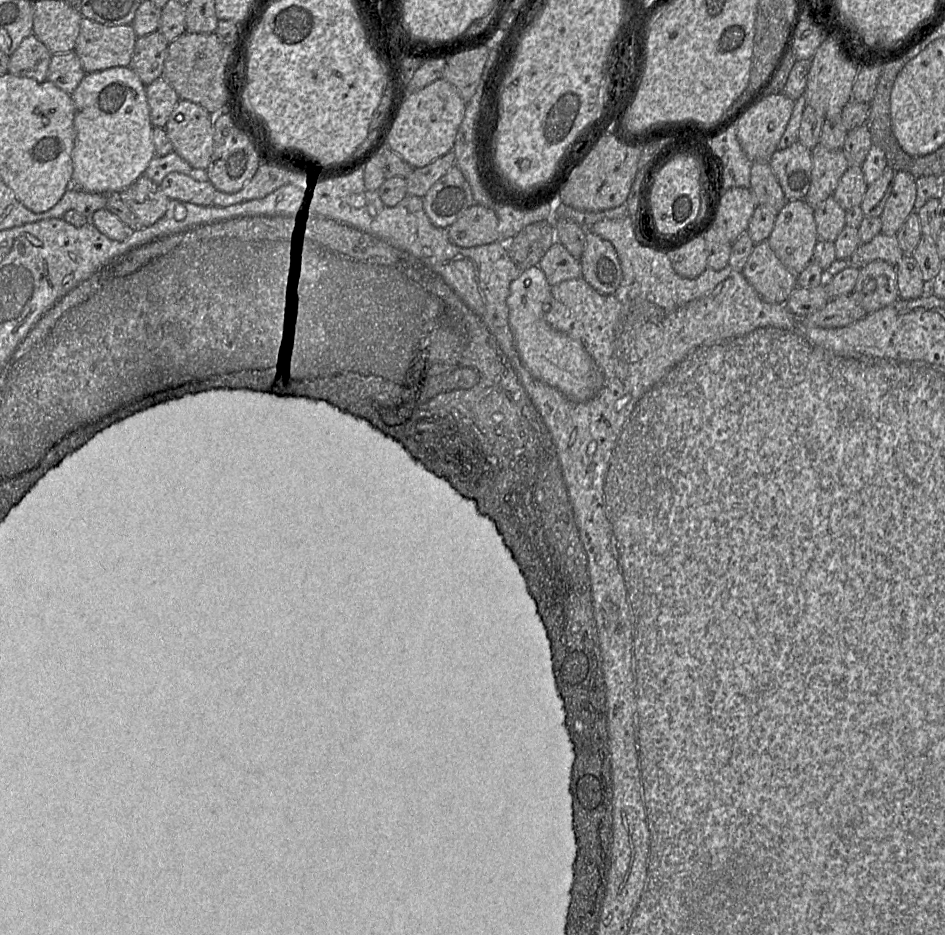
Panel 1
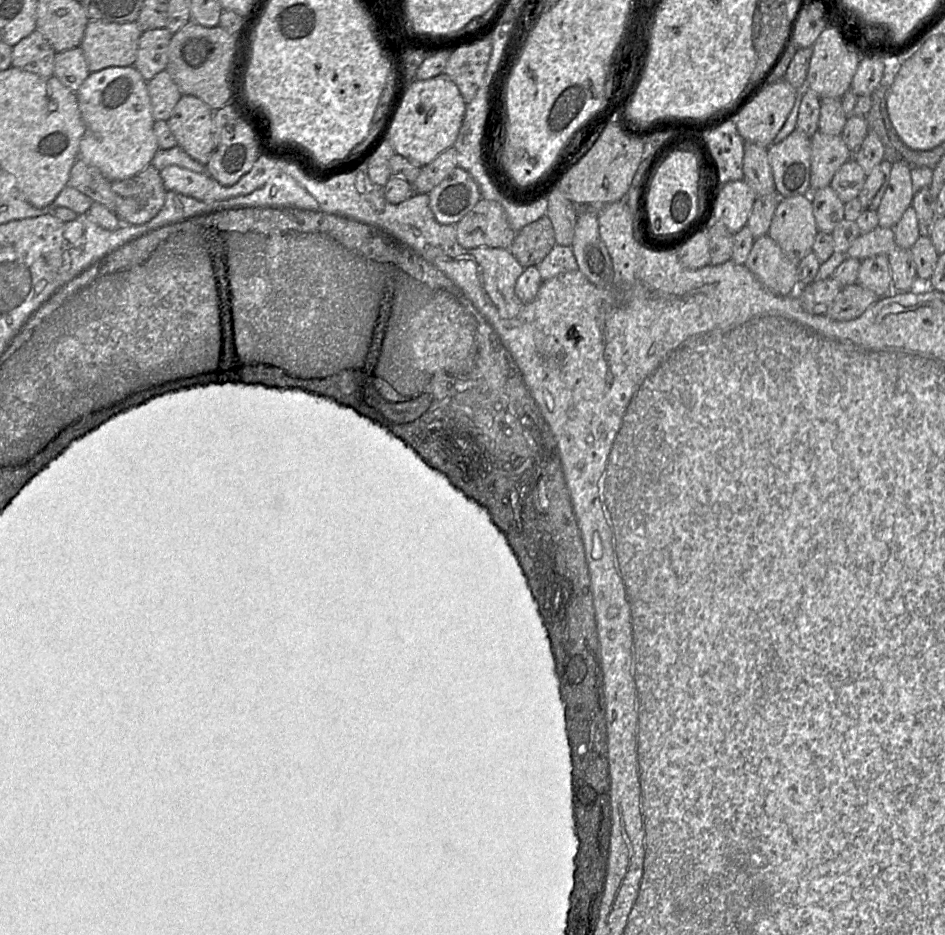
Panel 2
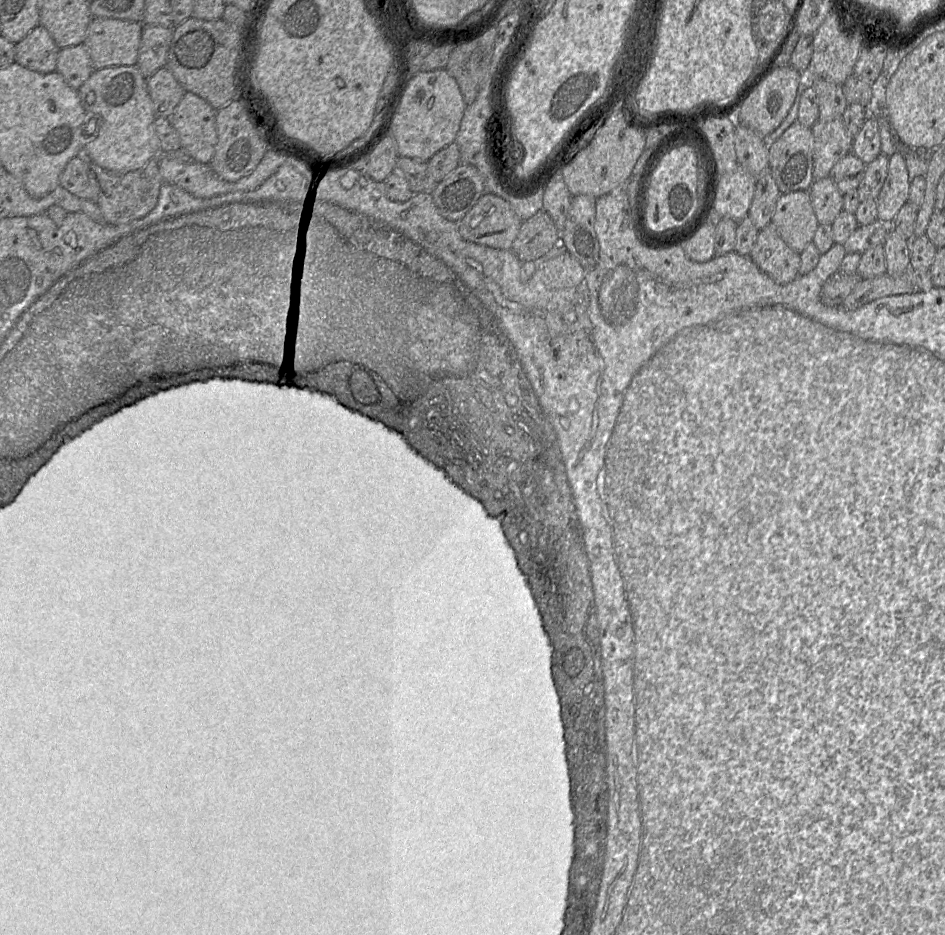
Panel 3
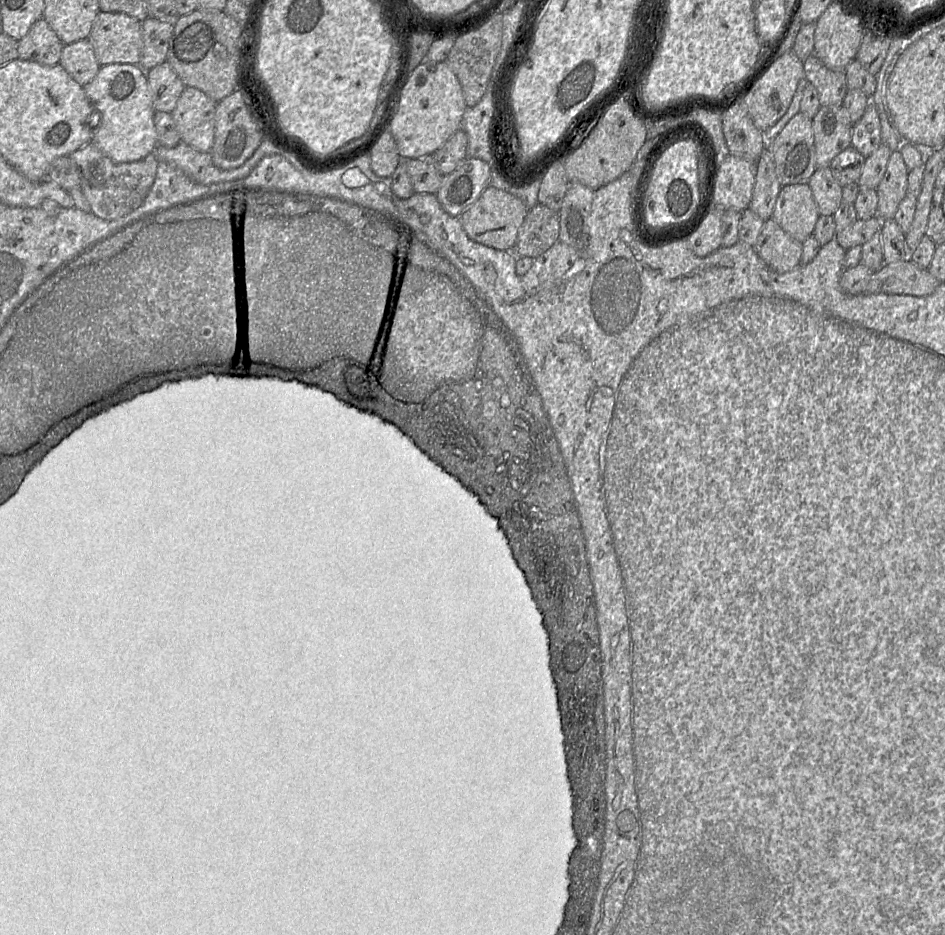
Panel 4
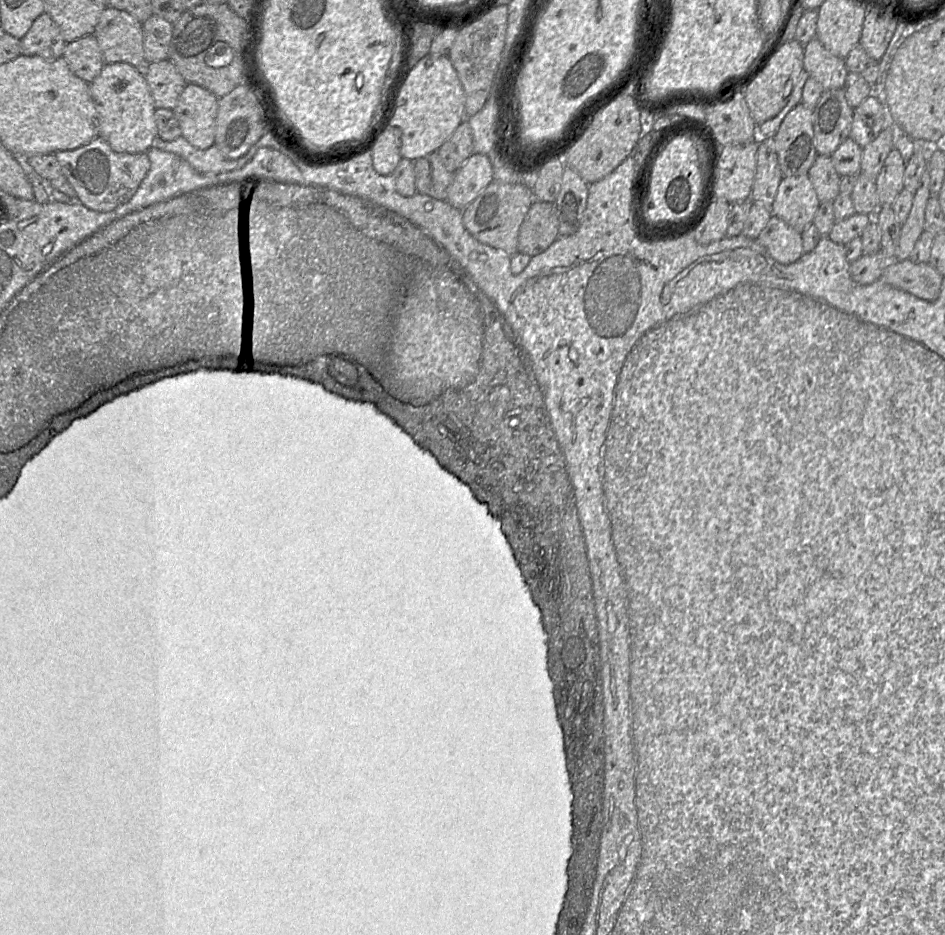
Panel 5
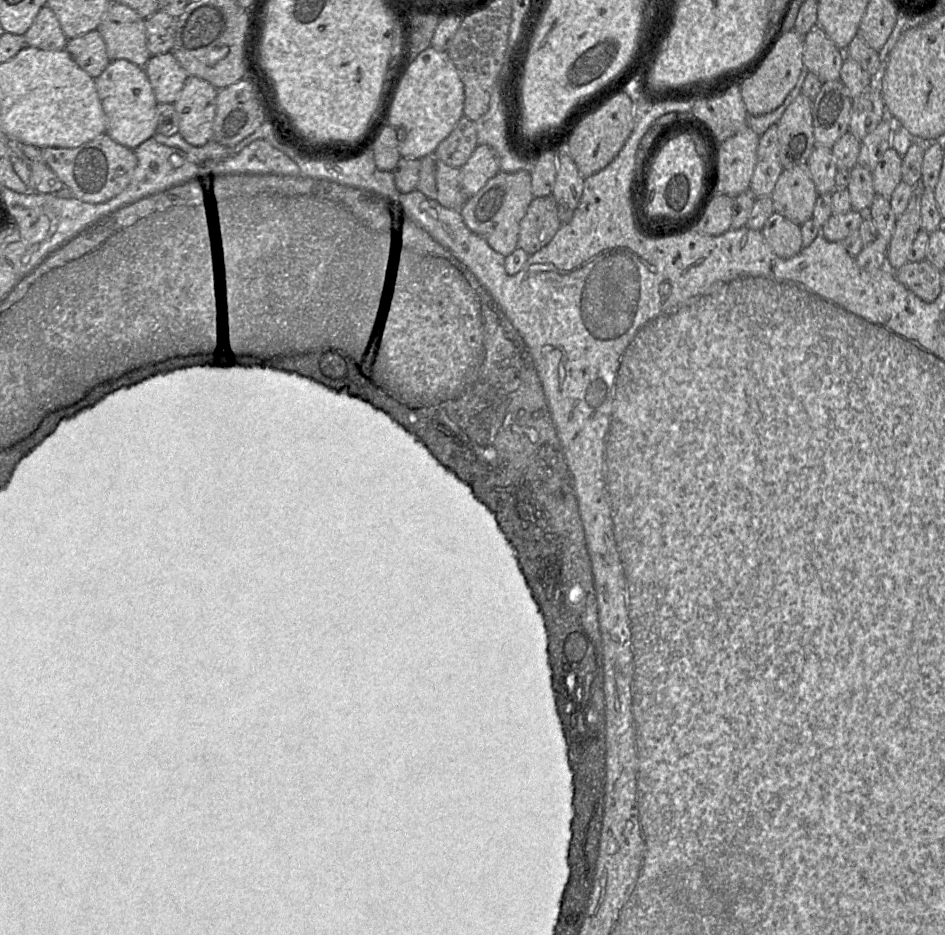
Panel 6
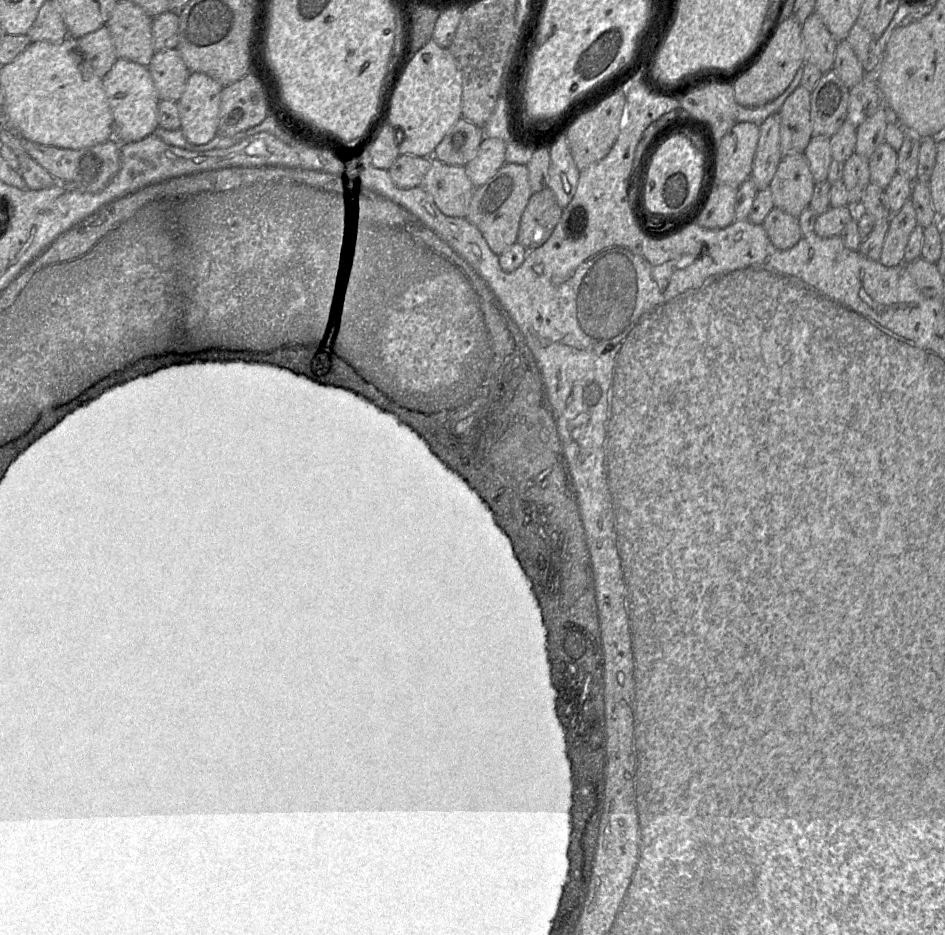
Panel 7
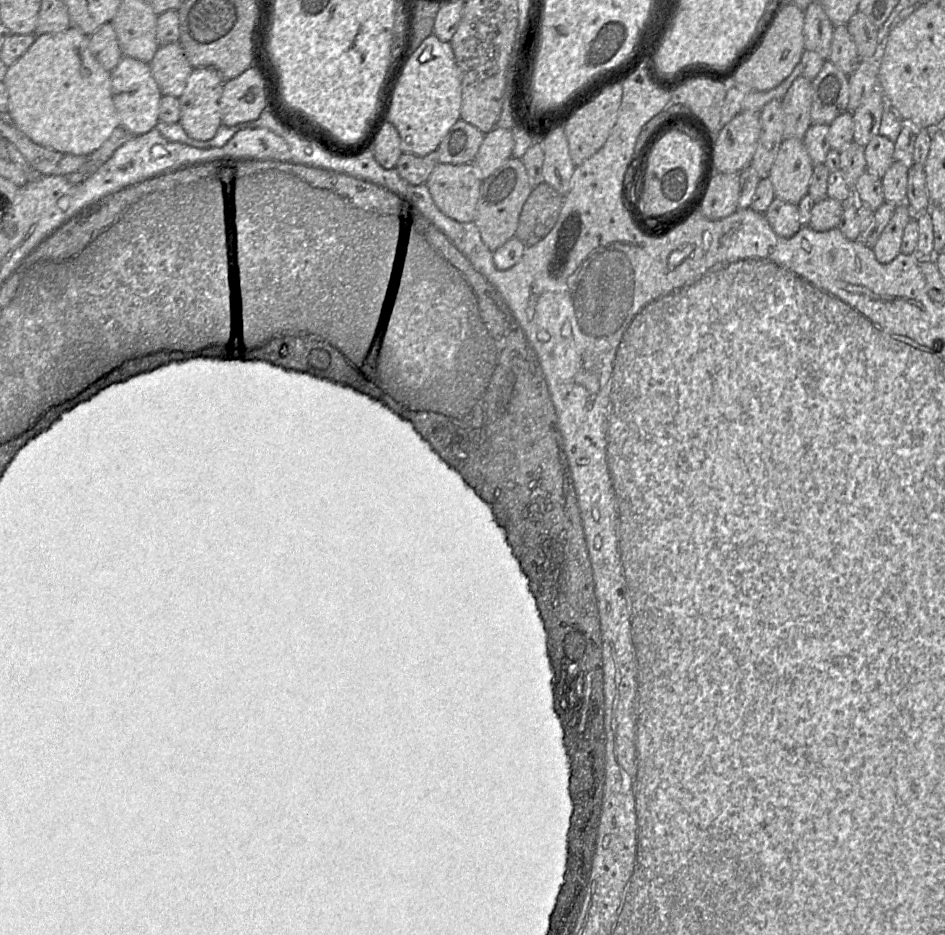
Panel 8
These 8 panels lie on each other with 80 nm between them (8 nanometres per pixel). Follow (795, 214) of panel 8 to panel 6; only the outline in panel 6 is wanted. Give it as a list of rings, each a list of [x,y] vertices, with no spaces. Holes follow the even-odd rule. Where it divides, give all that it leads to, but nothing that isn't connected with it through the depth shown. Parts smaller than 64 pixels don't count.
[[[774,212],[761,231],[776,255],[787,259],[798,254],[803,248],[800,226]]]

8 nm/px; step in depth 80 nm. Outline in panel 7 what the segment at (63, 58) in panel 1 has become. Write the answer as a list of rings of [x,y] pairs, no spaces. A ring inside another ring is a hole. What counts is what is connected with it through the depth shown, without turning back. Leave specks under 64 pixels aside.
[[[106,25],[78,39],[78,45],[96,75],[103,78],[117,60]]]

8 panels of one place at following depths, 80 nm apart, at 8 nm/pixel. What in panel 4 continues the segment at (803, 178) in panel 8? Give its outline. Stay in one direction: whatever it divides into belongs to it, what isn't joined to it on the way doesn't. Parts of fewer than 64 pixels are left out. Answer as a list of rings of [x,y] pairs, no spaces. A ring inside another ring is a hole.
[[[809,183],[783,185],[772,217],[792,238],[803,243],[813,234],[820,214]]]

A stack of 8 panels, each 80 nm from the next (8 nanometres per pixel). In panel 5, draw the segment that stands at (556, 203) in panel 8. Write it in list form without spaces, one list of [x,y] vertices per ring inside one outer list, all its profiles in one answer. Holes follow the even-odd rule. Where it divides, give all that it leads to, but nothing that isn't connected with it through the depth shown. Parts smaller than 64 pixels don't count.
[[[535,200],[520,225],[517,251],[535,256],[545,251],[559,236],[555,203]]]

